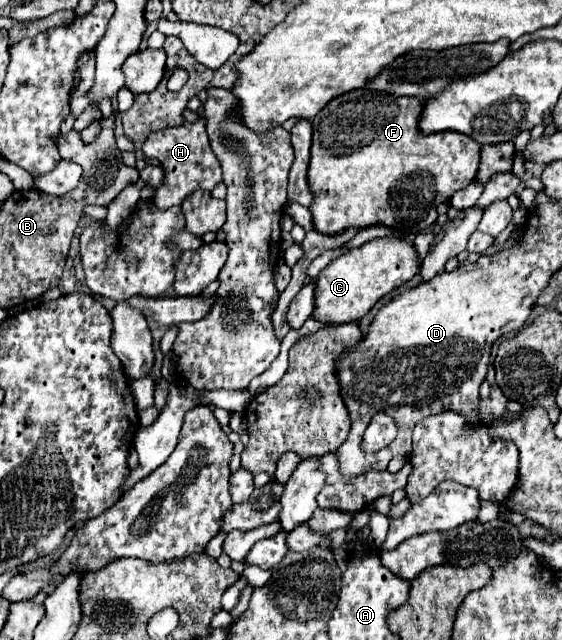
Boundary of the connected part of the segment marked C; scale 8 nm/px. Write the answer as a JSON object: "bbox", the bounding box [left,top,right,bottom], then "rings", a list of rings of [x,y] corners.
{"bbox":[314,237,420,323],"rings":[[[398,237],[372,239],[350,253],[334,259],[316,277],[316,309],[314,317],[324,323],[350,323],[360,321],[378,299],[390,291],[406,285],[420,269],[420,257],[416,247]]]}

